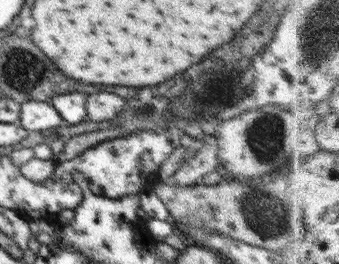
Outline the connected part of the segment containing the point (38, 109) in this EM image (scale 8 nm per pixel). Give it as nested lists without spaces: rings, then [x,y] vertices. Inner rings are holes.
[[[23,102],[20,106],[21,118],[19,125],[25,130],[47,130],[47,128],[55,128],[65,125],[65,122],[51,104],[47,102]]]

